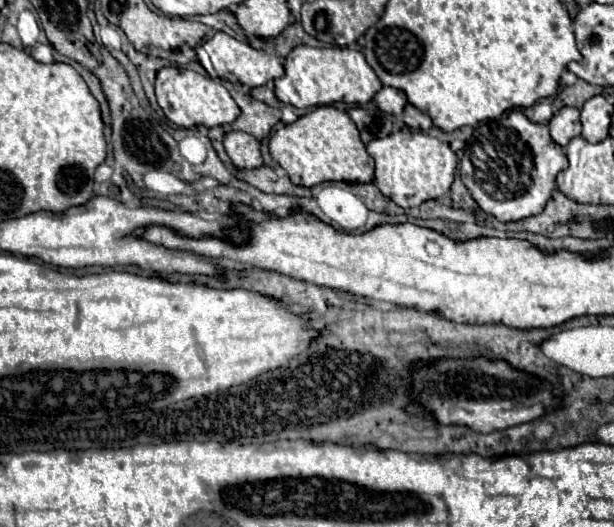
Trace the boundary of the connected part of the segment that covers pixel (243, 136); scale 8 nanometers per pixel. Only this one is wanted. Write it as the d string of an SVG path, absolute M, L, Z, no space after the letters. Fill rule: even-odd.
M229 132L225 134L225 150L235 166L241 168L257 168L263 166L263 158L259 152L259 140L247 132Z

